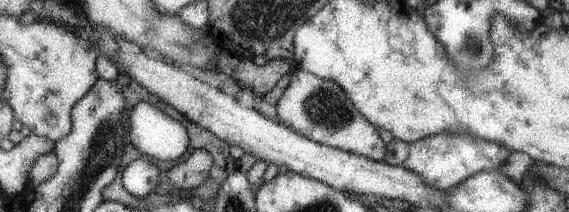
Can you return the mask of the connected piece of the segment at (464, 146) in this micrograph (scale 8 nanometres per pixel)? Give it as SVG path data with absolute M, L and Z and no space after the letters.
M438 133L435 136L424 137L413 143L405 143L393 138L387 145L387 155L383 161L387 165L397 165L417 173L425 185L447 192L449 189L467 180L468 177L481 171L497 170L507 159L510 151L503 145L485 141L485 139L471 139L471 135L453 135L453 133Z

